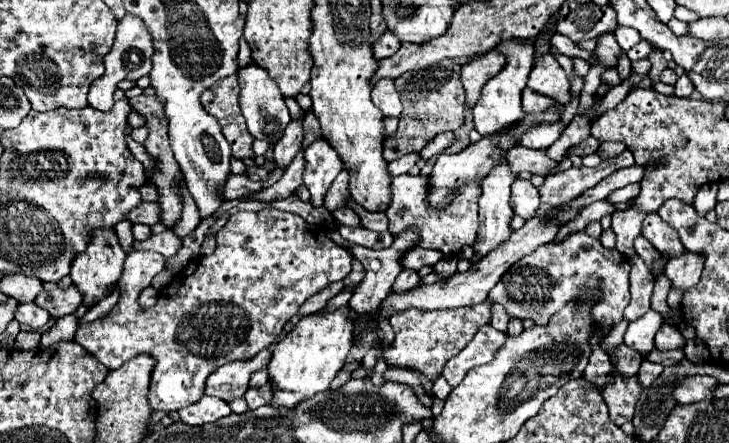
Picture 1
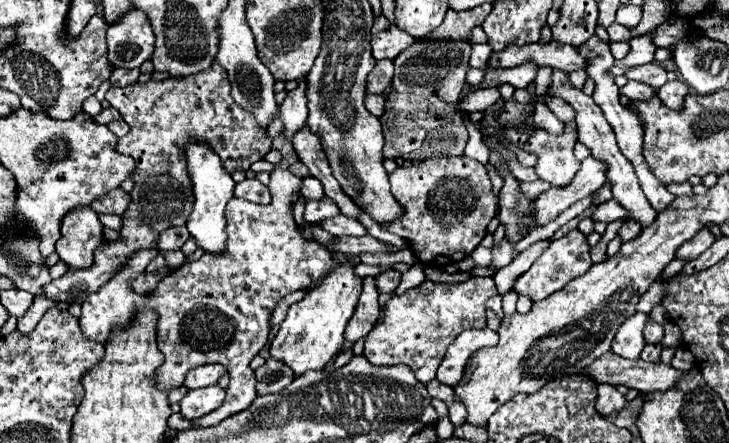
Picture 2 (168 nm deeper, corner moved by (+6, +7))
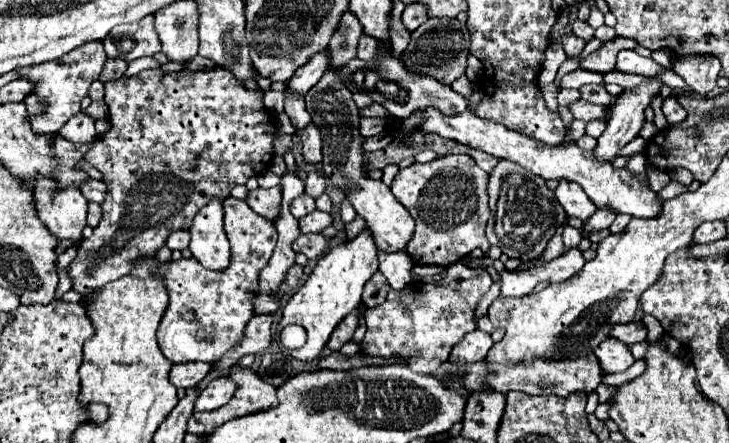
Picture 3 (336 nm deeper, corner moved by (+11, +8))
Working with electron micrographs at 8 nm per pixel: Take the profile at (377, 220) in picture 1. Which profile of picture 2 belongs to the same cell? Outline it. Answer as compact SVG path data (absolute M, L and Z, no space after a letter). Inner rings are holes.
M307 124L303 128L299 128L299 132L293 136L293 148L295 148L299 160L309 168L311 176L315 176L323 184L325 196L337 202L341 214L345 214L349 218L357 218L361 214L361 208L357 208L357 204L353 204L353 200L349 200L349 196L345 196L345 192L341 190L339 182L331 174L331 168L329 168L329 162L323 152L319 136L313 134Z

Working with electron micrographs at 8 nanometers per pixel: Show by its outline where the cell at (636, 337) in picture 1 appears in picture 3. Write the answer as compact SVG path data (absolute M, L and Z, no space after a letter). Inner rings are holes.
M614 337L604 339L600 347L596 347L596 357L600 359L600 367L604 367L604 373L626 371L634 363L634 357L628 345Z

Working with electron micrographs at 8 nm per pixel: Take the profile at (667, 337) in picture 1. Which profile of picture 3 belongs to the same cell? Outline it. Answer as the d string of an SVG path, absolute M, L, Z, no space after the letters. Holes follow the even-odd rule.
M632 321L632 323L626 323L626 325L620 325L620 327L614 327L612 329L612 337L616 339L622 339L624 343L628 345L634 345L634 343L640 343L646 339L646 327L642 321Z

